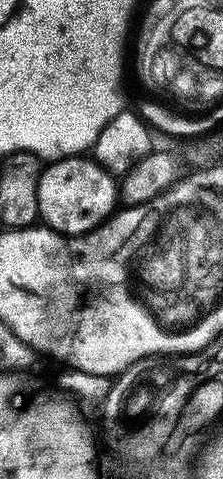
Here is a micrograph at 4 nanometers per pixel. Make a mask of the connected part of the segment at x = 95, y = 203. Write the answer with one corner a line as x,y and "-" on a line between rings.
67,155
57,157
39,177
39,219
60,235
86,235
105,222
119,207
119,183
92,157

